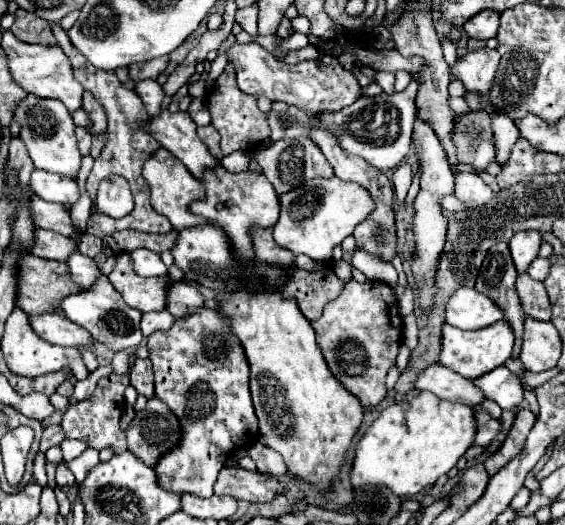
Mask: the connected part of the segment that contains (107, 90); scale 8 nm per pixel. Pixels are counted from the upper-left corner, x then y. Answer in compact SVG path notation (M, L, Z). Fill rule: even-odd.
M47 22L47 24L53 30L53 34L55 34L59 46L63 48L63 52L69 56L71 66L73 66L73 72L75 72L75 78L83 84L85 90L91 90L95 94L95 98L103 104L103 108L107 112L107 118L109 118L109 126L107 126L107 146L103 148L101 156L95 160L95 164L91 168L91 174L89 174L87 184L85 184L87 194L91 196L91 200L95 200L95 194L97 194L101 181L110 175L117 175L123 176L129 182L131 192L133 192L133 198L135 198L133 212L127 214L125 218L119 218L119 220L113 220L109 216L97 214L95 202L93 202L91 216L89 216L89 222L87 222L87 232L93 234L93 236L97 236L97 238L111 236L113 232L125 230L125 228L133 228L133 230L139 230L139 232L155 232L155 234L169 232L171 230L171 224L169 224L169 220L165 220L165 216L161 216L159 212L153 210L153 206L149 202L149 186L147 186L147 182L145 182L145 178L141 174L143 164L149 160L149 156L153 156L153 152L161 148L153 140L153 136L149 136L149 132L143 130L145 118L149 118L149 116L145 112L145 106L143 106L141 98L133 90L123 88L121 82L119 82L119 78L115 76L115 72L101 72L101 68L93 68L93 64L89 64L85 60L85 56L81 56L77 52L77 48L73 48L67 32L61 28L59 22Z

